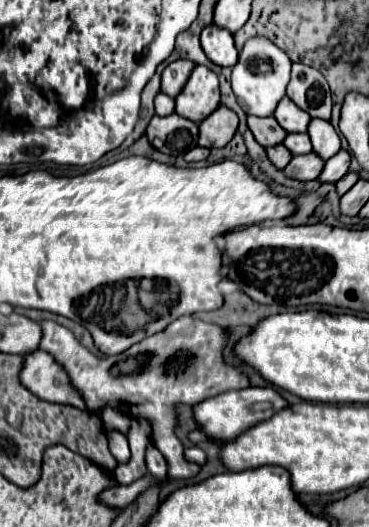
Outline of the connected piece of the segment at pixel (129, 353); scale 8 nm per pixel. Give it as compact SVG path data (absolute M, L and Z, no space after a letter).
M192 315L178 317L164 331L160 331L152 337L146 337L140 343L134 343L130 349L126 349L126 353L118 353L118 355L110 355L110 357L96 357L84 345L80 345L80 341L74 337L74 333L70 329L66 329L54 321L42 321L40 325L42 325L42 333L44 333L42 341L40 341L40 349L50 353L68 371L72 385L82 393L90 411L98 411L100 407L116 407L116 409L128 413L132 409L132 417L146 419L152 425L152 443L158 445L160 453L166 457L170 479L190 479L200 471L200 465L184 459L184 445L174 433L174 429L178 427L176 405L178 403L198 405L204 399L216 397L230 389L250 387L250 379L238 367L228 365L222 357L224 345L230 335L228 329L200 321Z

